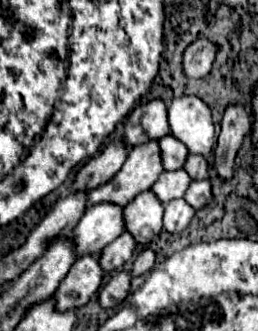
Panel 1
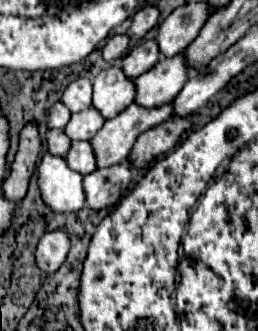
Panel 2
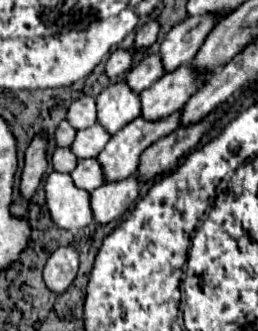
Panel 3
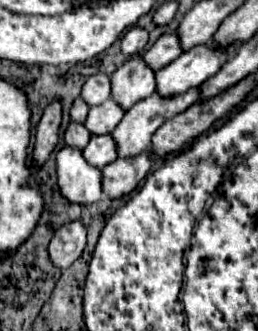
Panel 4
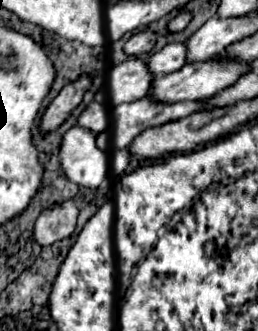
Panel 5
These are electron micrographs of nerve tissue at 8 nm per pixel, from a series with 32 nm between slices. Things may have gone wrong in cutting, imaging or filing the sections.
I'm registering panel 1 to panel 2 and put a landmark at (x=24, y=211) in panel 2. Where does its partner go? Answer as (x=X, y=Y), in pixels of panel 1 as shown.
(x=225, y=99)

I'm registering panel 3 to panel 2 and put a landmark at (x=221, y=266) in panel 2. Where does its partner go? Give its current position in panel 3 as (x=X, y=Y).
(x=228, y=281)

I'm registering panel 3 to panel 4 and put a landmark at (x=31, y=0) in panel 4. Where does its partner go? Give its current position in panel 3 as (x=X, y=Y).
(x=15, y=23)

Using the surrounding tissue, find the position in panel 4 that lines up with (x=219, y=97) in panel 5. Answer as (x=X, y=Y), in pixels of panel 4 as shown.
(x=224, y=73)

